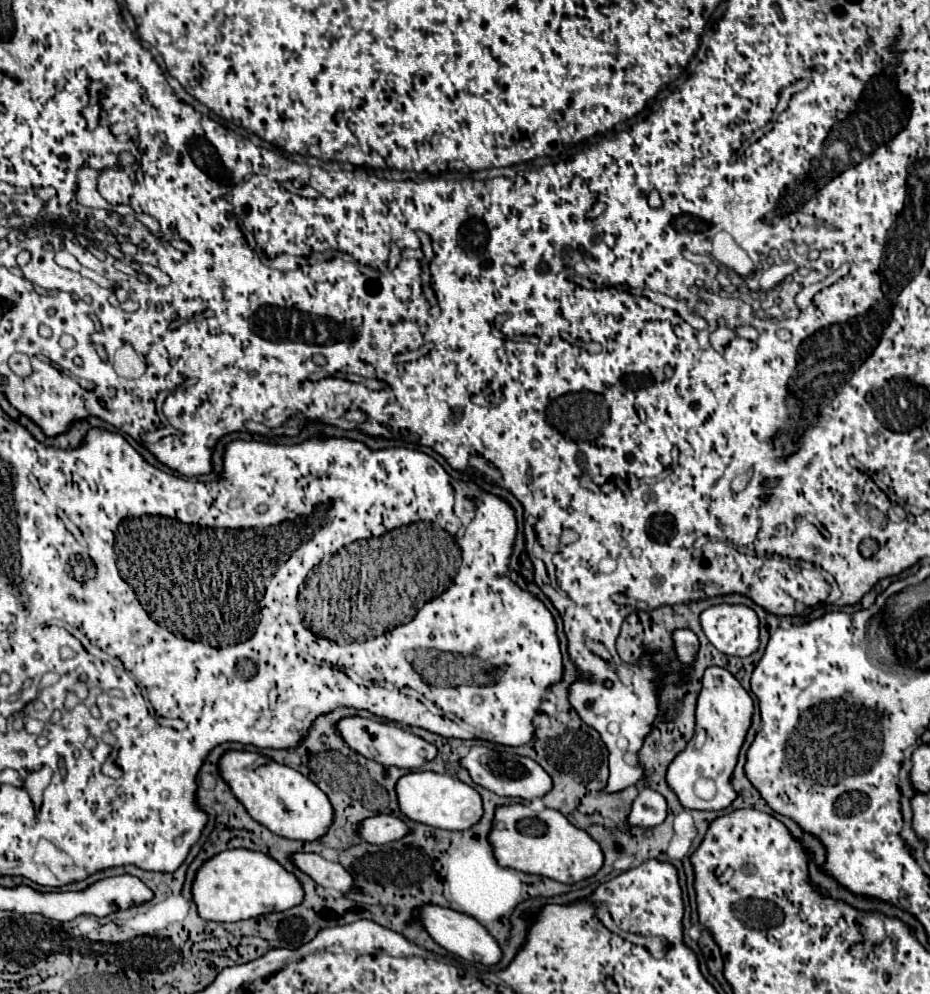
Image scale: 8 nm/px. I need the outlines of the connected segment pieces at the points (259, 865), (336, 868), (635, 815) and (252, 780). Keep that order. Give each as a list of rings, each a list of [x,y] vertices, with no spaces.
[[[228,849],[204,861],[192,881],[192,901],[202,919],[208,921],[242,921],[270,911],[286,911],[302,901],[300,881],[278,865],[272,857],[248,851]]]
[[[292,853],[290,859],[296,869],[310,875],[324,889],[334,889],[334,893],[346,893],[352,887],[352,877],[340,863],[326,861],[316,853]]]
[[[644,789],[640,797],[632,801],[630,813],[626,817],[630,827],[656,827],[664,819],[666,819],[666,801],[650,789]]]
[[[228,749],[218,761],[218,771],[248,815],[272,833],[300,841],[314,841],[326,833],[332,821],[332,805],[328,797],[292,767],[280,765],[260,753]]]

